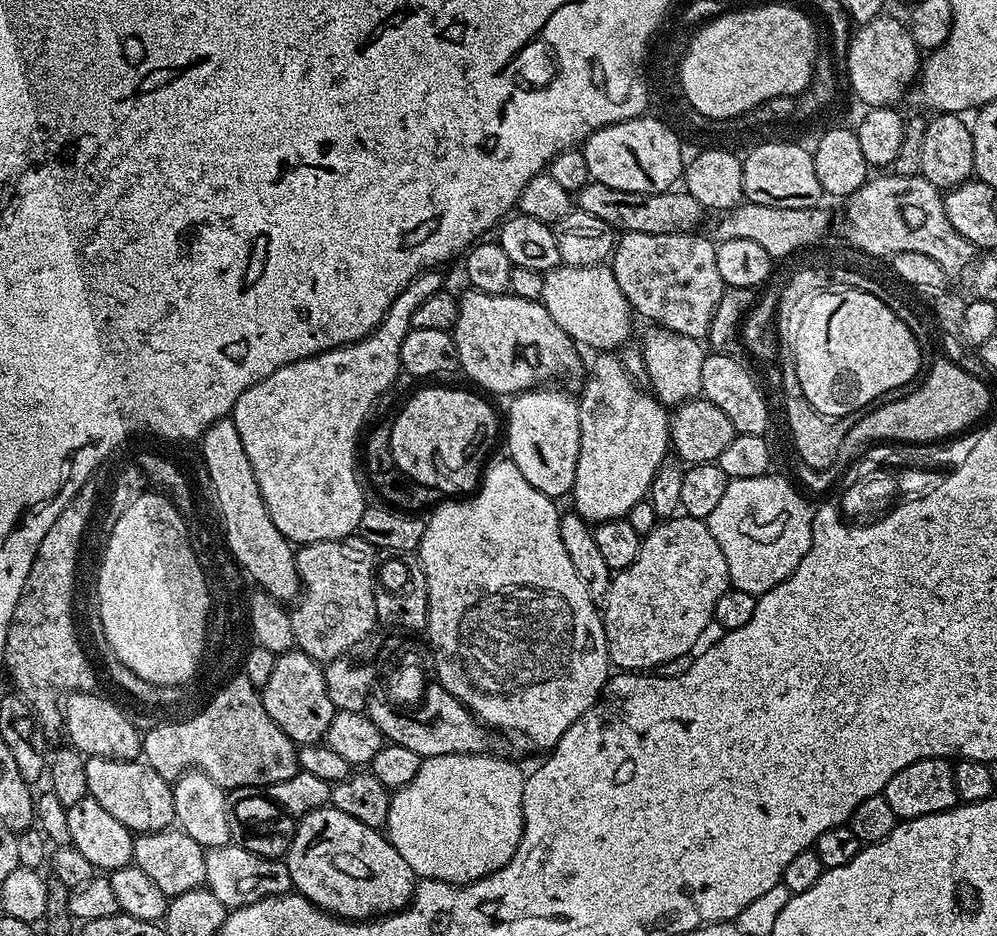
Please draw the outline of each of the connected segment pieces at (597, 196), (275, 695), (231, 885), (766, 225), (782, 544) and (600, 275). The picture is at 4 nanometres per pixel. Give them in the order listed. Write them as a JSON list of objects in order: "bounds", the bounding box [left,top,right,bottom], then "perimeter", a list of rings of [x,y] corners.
[{"bounds":[574,182,706,234],"perimeter":[[[589,182],[582,186],[580,192],[575,193],[574,204],[577,209],[593,218],[599,218],[606,222],[606,226],[615,228],[617,233],[641,232],[642,234],[670,234],[671,232],[690,232],[699,229],[700,219],[706,216],[706,210],[686,190],[669,190],[667,192],[655,192],[654,194],[634,194],[630,190],[614,190],[610,186],[602,186],[595,182]]]},{"bounds":[262,650,337,746],"perimeter":[[[299,650],[277,655],[270,682],[266,682],[262,690],[262,699],[266,714],[270,714],[272,721],[297,746],[320,744],[327,737],[328,727],[337,712],[330,702],[330,694],[326,694],[323,667]]]},{"bounds":[204,842,292,910],"perimeter":[[[229,842],[217,848],[209,848],[204,853],[206,858],[204,884],[225,908],[229,910],[241,908],[267,896],[287,893],[292,888],[290,870],[283,859],[259,856],[251,852],[243,843],[236,843]]]},{"bounds":[706,202,828,258],"perimeter":[[[741,202],[731,210],[724,210],[712,225],[706,229],[713,241],[729,240],[730,238],[746,238],[750,242],[758,242],[766,254],[773,258],[788,256],[807,244],[812,244],[828,228],[828,212],[824,206],[815,208],[783,208],[782,206],[762,206]]]},{"bounds":[706,474,813,597],"perimeter":[[[775,474],[729,480],[726,494],[722,494],[718,507],[714,509],[714,514],[708,516],[706,523],[708,532],[714,534],[716,548],[722,550],[726,576],[731,587],[759,597],[760,593],[769,592],[774,585],[785,580],[810,550],[812,513],[813,509],[808,508],[807,502],[796,493],[795,486]]]},{"bounds":[540,263,634,350],"perimeter":[[[607,263],[551,268],[544,273],[540,303],[577,345],[600,348],[596,350],[616,350],[619,344],[627,342],[632,332],[634,313],[615,282]]]}]

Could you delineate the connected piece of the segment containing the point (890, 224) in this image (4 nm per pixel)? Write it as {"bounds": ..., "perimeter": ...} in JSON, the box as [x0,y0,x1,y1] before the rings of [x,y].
{"bounds":[844,172,976,278],"perimeter":[[[890,172],[869,177],[869,180],[845,201],[844,218],[846,220],[847,243],[861,252],[881,258],[890,258],[898,253],[912,250],[914,253],[934,259],[934,262],[938,263],[944,273],[950,278],[956,278],[956,275],[963,271],[965,273],[975,261],[976,249],[951,225],[950,218],[946,215],[943,197],[943,193],[921,175],[898,176]]]}

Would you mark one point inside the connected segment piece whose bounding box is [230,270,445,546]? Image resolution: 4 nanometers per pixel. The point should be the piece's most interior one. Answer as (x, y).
(299, 426)

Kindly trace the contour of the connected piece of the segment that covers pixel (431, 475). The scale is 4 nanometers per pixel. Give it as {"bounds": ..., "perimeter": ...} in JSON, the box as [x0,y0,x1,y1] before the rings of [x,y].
{"bounds":[390,388,496,494],"perimeter":[[[424,388],[421,392],[416,392],[404,404],[404,409],[397,414],[396,420],[391,421],[392,433],[390,434],[390,446],[392,447],[392,463],[399,471],[405,472],[410,478],[422,482],[426,486],[434,486],[441,494],[468,494],[479,485],[482,473],[489,459],[488,451],[492,448],[492,443],[496,440],[496,412],[483,400],[483,395],[475,391],[467,392],[464,388]]]}

